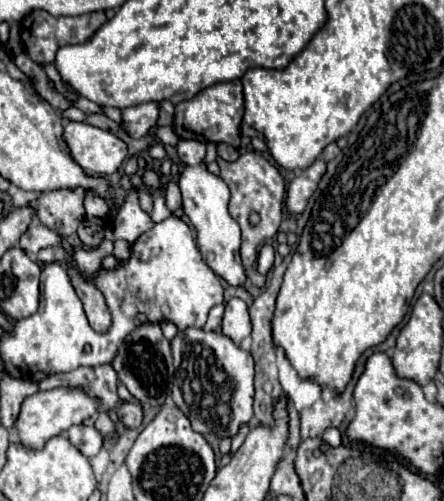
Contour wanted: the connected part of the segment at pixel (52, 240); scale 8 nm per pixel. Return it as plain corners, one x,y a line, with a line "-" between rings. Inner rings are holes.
32,222
30,224
30,230
24,232
24,236
20,238
20,246
28,252
28,256
36,256
42,248
48,248
48,246
58,246
62,242
62,236
44,226
42,222

